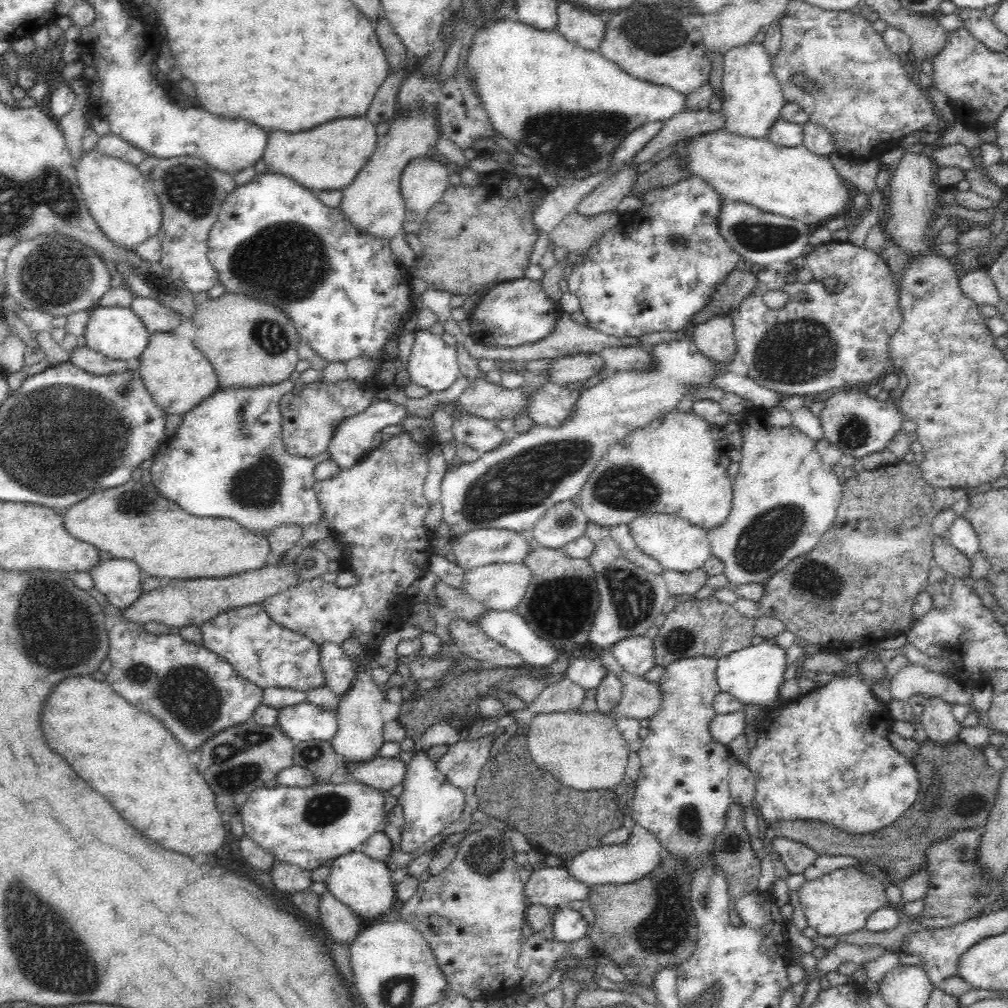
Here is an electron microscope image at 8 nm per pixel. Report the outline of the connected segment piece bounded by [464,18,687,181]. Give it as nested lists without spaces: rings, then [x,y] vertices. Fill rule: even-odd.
[[[504,18],[496,20],[496,22],[490,22],[490,24],[484,24],[480,28],[474,28],[472,38],[470,38],[468,43],[468,54],[464,64],[464,71],[468,75],[468,85],[480,97],[480,103],[482,103],[482,107],[484,107],[484,111],[486,111],[486,115],[488,115],[488,119],[490,119],[495,132],[500,132],[506,140],[514,142],[518,152],[528,156],[532,163],[544,167],[545,173],[553,175],[556,179],[560,178],[560,176],[563,176],[568,181],[584,178],[594,172],[600,172],[604,168],[610,168],[614,164],[619,164],[620,162],[618,161],[612,161],[610,156],[616,150],[616,144],[620,144],[620,141],[624,140],[624,137],[630,134],[632,130],[649,122],[664,122],[687,110],[687,95],[676,92],[676,90],[670,87],[661,87],[644,80],[638,80],[628,75],[627,72],[622,71],[616,63],[606,60],[598,51],[583,49],[566,40],[556,30],[540,30],[529,24],[524,24],[518,19]]]

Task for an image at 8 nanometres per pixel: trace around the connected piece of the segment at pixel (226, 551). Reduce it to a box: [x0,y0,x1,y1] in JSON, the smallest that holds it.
[61,481,270,582]

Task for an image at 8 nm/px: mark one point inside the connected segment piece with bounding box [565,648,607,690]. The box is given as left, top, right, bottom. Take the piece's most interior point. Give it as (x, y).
(587, 672)

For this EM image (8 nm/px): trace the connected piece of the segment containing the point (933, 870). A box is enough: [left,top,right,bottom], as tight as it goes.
[920,827,1001,929]

